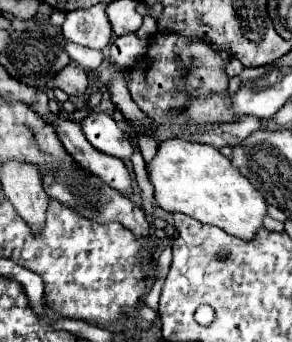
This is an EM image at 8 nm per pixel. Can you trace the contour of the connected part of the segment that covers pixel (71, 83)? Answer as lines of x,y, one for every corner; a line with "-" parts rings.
71,62
69,66
65,66
65,70
61,70
61,74
53,76
47,86
49,88
61,88
63,92
67,92
69,96
79,96
79,94
85,94
87,90
87,72
83,66

